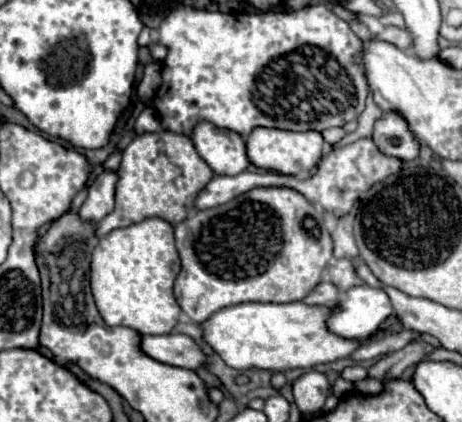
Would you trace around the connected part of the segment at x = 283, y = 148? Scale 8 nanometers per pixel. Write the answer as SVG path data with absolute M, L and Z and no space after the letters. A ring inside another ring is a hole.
M255 127L247 137L247 157L255 167L273 169L283 175L307 175L323 155L323 135L319 131L283 131Z

